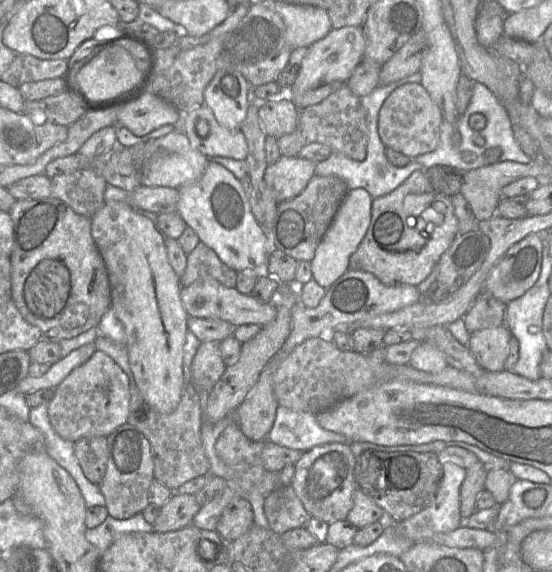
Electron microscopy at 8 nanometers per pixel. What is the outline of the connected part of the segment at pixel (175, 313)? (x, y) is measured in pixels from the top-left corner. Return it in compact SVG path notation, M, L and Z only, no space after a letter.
M106 202L91 218L91 234L108 272L111 307L124 327L135 386L155 411L170 414L186 386L183 349L188 314L180 298L180 279L168 260L166 237L159 228L157 214L147 214L138 206L122 202Z

